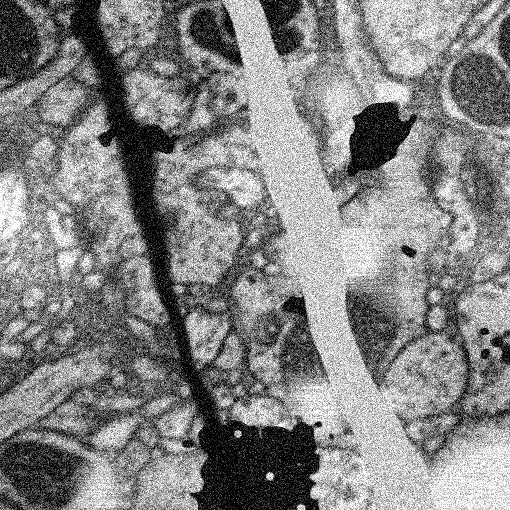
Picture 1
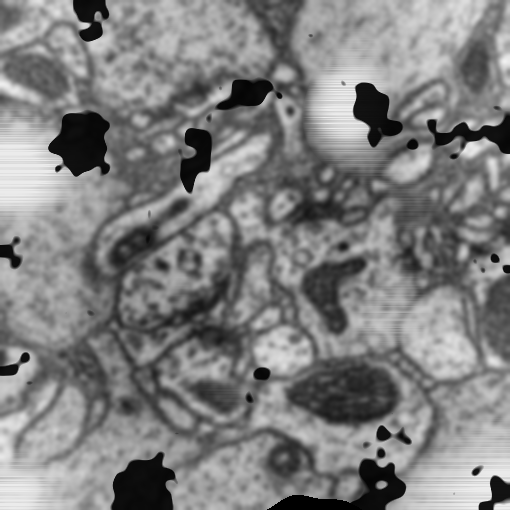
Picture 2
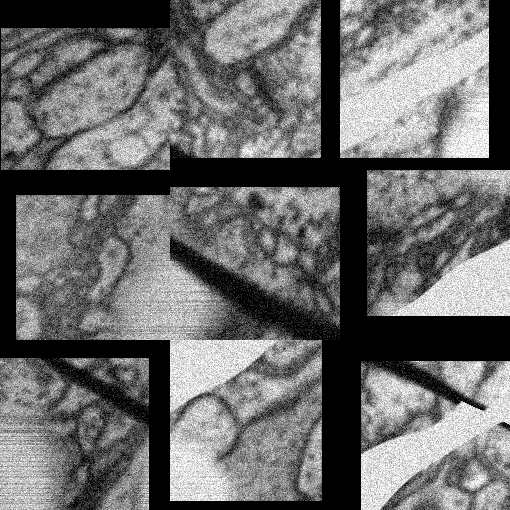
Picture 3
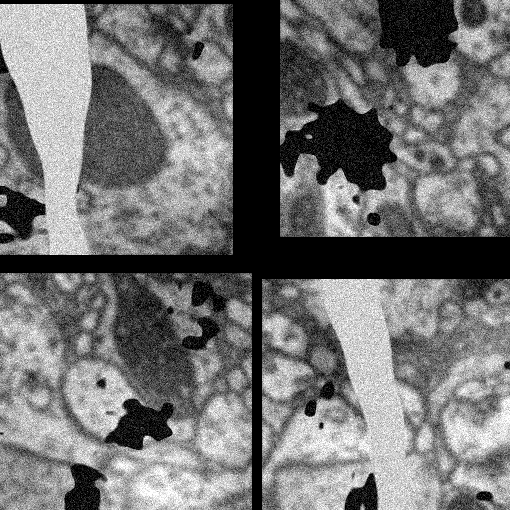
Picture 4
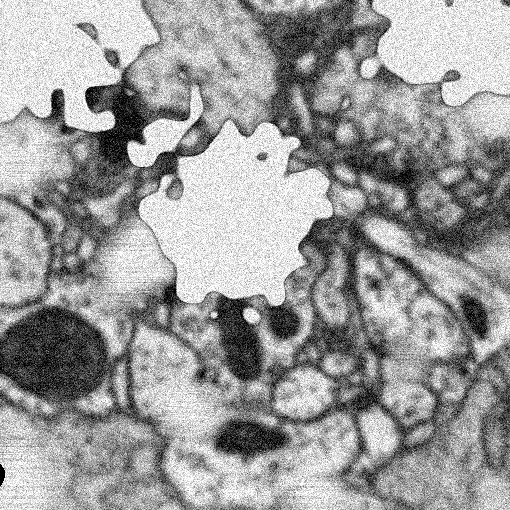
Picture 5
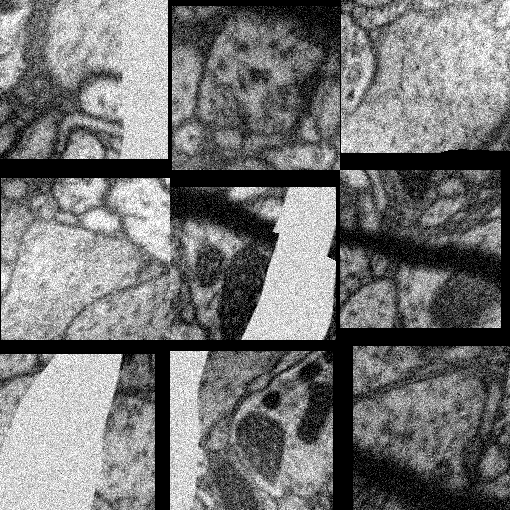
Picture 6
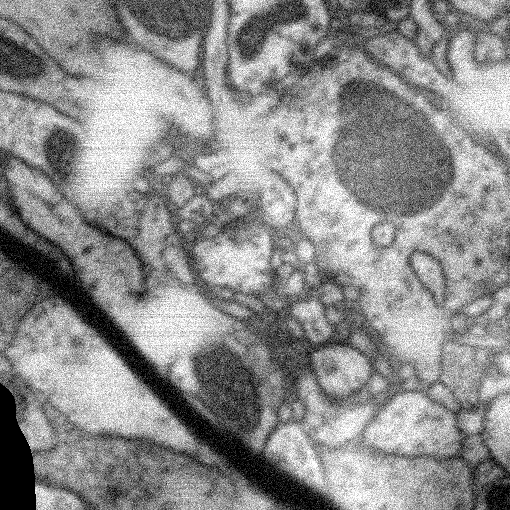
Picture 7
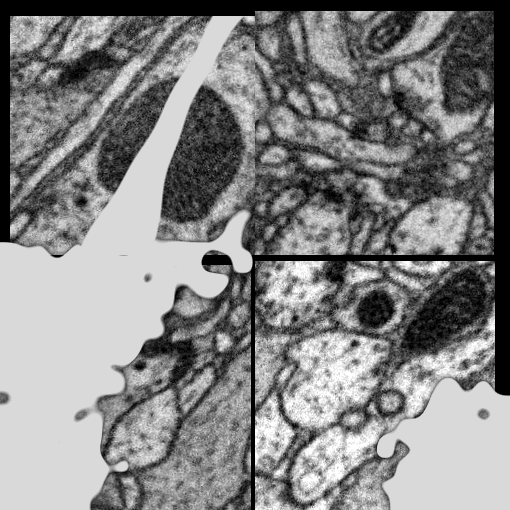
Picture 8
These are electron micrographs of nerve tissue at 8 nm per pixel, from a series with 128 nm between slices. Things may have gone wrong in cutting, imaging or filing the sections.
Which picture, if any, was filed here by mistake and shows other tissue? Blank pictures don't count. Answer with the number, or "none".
none

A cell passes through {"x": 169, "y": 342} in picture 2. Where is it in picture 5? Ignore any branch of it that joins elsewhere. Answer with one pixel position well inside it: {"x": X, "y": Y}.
{"x": 448, "y": 380}

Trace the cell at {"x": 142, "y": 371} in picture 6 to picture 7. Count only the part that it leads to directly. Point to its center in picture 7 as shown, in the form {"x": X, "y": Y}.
{"x": 219, "y": 360}

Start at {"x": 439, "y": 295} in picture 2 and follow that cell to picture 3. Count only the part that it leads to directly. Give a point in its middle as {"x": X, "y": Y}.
{"x": 100, "y": 91}

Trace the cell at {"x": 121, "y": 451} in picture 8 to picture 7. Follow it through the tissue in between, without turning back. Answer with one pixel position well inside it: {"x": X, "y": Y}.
{"x": 405, "y": 423}

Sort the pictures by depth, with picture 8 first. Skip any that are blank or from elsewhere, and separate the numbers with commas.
8, 3, 7, 4, 1, 6, 5, 2

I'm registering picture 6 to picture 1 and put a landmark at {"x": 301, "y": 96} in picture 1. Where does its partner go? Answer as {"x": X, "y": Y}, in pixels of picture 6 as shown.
{"x": 25, "y": 66}

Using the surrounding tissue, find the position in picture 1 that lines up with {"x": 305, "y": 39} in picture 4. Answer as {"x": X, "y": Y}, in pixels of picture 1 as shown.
{"x": 468, "y": 45}

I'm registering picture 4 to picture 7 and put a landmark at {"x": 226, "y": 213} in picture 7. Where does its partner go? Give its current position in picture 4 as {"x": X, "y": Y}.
{"x": 440, "y": 154}

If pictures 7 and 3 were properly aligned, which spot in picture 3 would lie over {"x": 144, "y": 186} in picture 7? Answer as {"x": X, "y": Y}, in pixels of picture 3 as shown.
{"x": 246, "y": 141}

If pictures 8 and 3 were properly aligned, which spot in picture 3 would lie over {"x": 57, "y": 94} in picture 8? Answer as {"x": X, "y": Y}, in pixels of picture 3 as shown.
{"x": 94, "y": 420}

